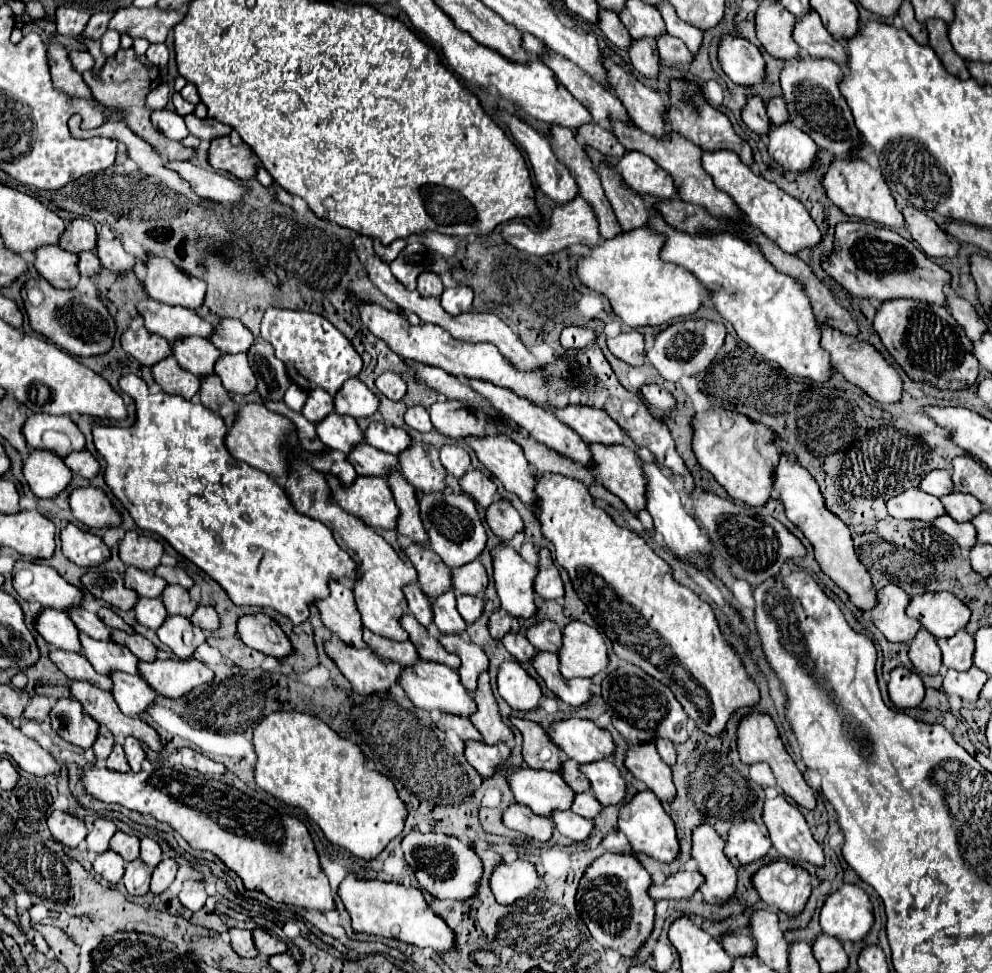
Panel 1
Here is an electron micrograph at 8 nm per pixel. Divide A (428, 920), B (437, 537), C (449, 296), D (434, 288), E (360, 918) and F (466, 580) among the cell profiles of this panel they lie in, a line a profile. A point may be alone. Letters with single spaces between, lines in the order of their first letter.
A E
B
C
D
F

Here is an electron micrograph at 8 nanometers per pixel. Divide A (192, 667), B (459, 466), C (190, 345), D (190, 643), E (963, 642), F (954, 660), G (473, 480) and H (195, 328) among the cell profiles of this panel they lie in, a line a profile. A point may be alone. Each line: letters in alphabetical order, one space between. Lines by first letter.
A
B
C
D
E F
G
H

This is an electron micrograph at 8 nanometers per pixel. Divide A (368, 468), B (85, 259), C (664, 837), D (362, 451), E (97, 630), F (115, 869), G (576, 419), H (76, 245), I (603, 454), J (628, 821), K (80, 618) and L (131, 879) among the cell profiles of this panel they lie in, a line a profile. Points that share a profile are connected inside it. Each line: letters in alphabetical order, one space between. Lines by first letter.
A D
B
C J
E K
F
G
H
I
L

